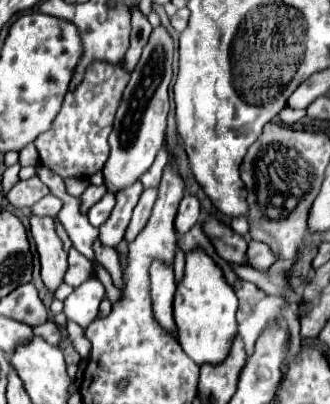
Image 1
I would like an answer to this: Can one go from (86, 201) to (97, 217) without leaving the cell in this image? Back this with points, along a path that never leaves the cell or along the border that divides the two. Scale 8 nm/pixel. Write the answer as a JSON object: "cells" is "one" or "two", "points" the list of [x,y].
{"cells":"two","points":[[87,216],[87,213],[91,210],[91,207],[94,207],[95,203],[98,203],[103,198],[103,195],[105,195],[105,193],[108,192]]}

